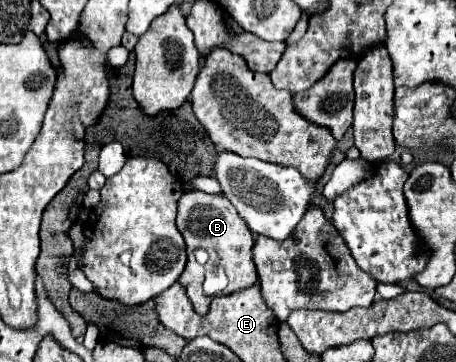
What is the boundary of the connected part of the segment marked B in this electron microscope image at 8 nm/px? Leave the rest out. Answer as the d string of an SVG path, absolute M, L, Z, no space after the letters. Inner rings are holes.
M187 190L177 204L177 228L183 234L187 253L185 270L179 282L185 286L187 296L199 314L207 312L213 296L231 294L255 284L257 270L251 262L253 234L223 194Z

